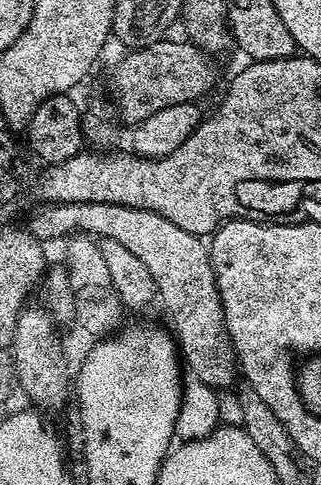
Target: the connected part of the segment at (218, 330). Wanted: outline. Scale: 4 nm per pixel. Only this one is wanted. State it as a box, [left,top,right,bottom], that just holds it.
[27,203,239,389]

